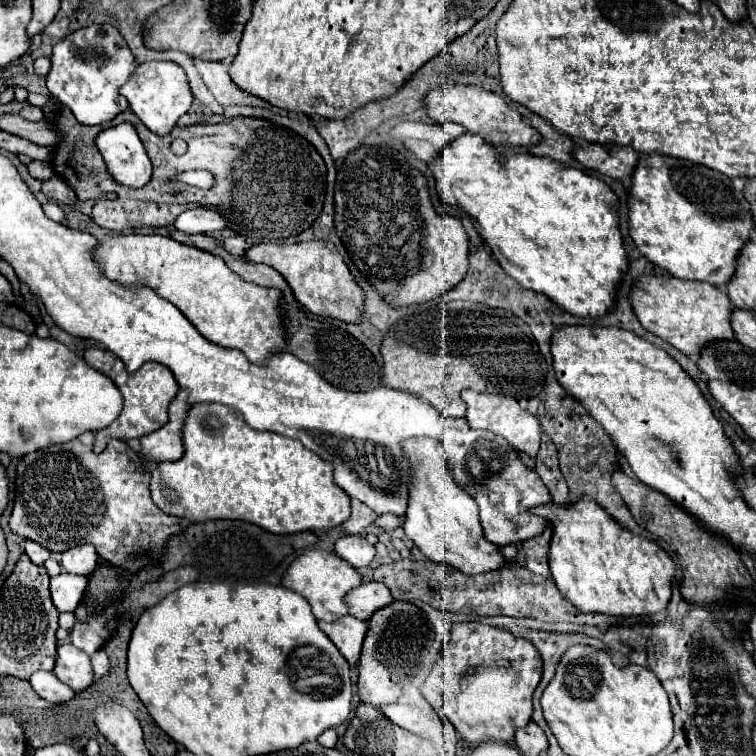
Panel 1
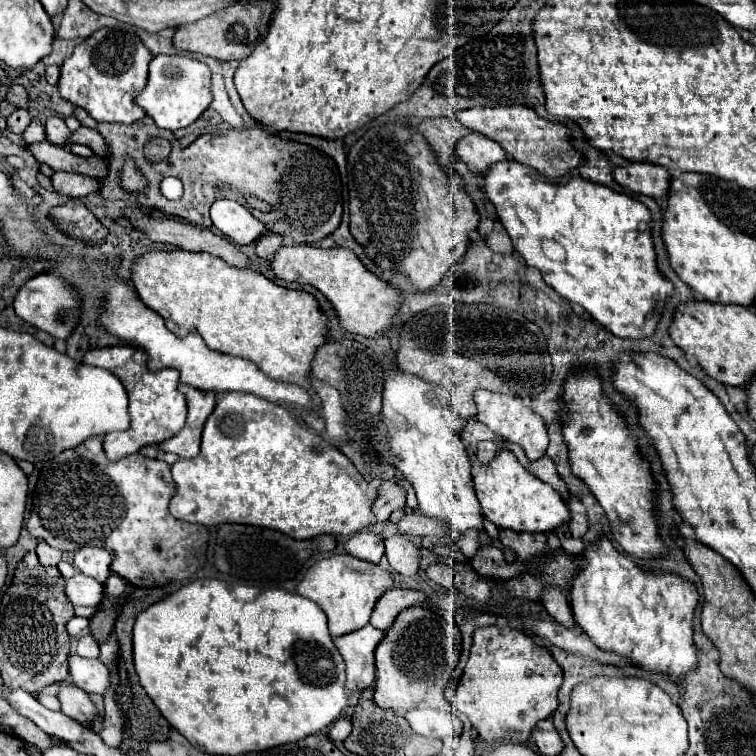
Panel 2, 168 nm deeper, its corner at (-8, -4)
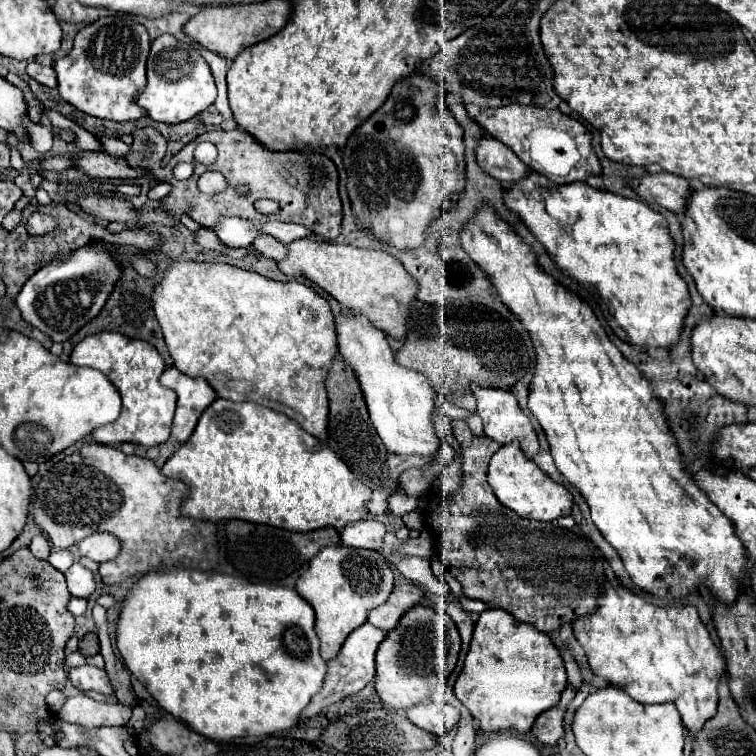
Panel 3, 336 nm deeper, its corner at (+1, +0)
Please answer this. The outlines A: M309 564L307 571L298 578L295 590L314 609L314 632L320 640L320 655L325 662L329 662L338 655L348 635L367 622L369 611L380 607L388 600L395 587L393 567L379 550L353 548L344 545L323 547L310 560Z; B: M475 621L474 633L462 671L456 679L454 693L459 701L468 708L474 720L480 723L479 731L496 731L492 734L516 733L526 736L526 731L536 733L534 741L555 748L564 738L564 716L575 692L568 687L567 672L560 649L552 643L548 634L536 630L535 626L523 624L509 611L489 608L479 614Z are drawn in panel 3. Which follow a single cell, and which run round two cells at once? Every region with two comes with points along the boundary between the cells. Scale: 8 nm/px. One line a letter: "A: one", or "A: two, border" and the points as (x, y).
A: one
B: two, border (567, 686), (558, 702), (545, 710), (535, 720), (532, 725), (532, 732)

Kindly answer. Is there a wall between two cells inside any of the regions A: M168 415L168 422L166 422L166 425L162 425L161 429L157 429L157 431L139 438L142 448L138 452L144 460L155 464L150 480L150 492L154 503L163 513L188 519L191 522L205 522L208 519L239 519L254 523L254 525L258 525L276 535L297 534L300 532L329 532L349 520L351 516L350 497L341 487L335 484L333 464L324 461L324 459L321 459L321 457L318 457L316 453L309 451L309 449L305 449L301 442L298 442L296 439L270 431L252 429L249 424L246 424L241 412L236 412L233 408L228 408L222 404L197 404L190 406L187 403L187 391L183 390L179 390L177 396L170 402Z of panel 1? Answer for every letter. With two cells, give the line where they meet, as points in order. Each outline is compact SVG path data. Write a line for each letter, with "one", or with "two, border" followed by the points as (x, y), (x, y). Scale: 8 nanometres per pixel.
A: two, border (190, 406), (181, 434), (184, 452), (176, 460), (164, 460), (155, 464)

